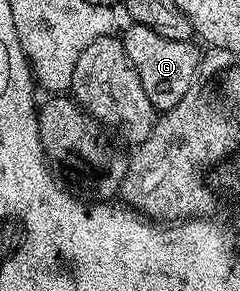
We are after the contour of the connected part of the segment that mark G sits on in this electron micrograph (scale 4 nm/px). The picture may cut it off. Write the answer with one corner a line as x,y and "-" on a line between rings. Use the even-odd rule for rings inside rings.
129,24
125,31
120,31
119,37
123,52
139,76
139,84
143,84
143,92
147,92
147,100
151,100
154,110
164,112
178,104
191,87
202,51
196,50
192,41
167,40
167,36
159,36
151,28
136,24

